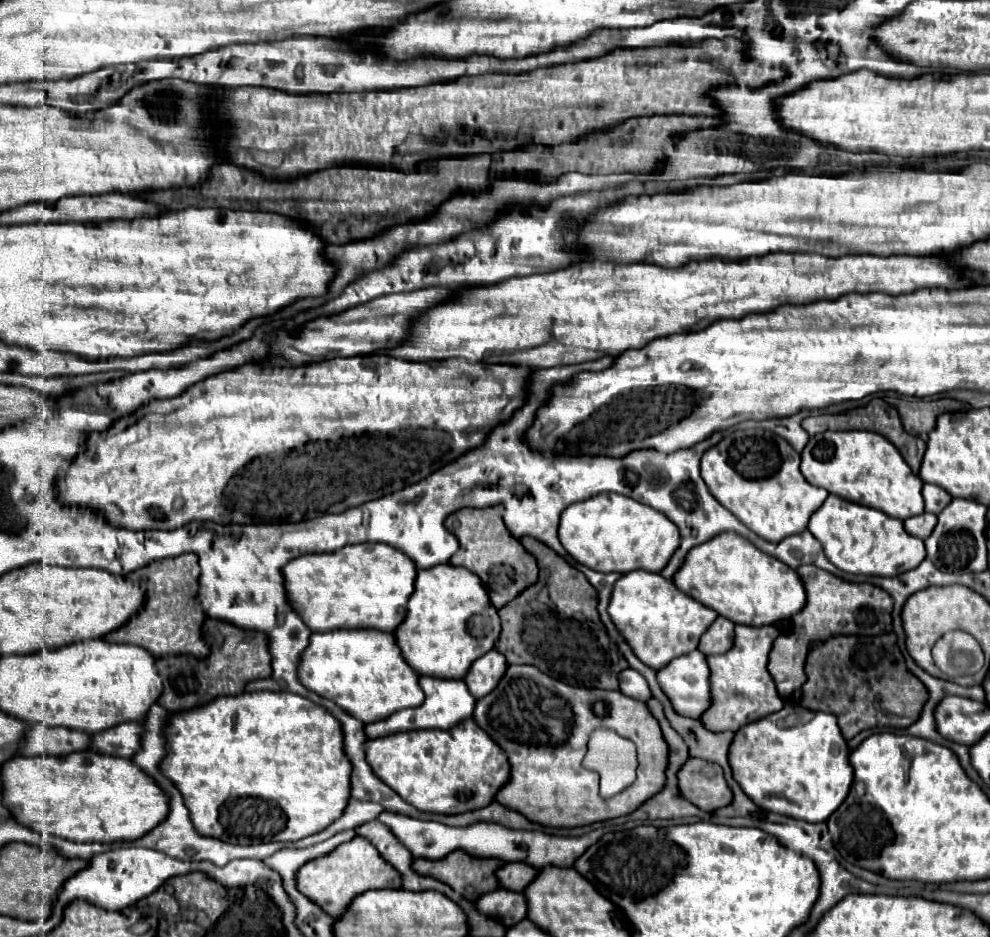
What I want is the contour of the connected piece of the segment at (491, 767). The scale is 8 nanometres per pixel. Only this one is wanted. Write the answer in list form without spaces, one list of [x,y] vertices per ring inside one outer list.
[[[473,719],[463,721],[453,729],[419,729],[413,733],[395,733],[379,739],[369,739],[365,743],[365,753],[373,773],[419,811],[455,815],[481,809],[493,801],[497,789],[509,779],[509,763],[501,747],[497,747],[497,743],[493,743],[491,737],[479,729]]]

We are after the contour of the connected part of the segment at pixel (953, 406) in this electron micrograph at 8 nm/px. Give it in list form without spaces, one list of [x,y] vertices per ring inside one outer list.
[[[885,397],[901,415],[903,427],[907,433],[913,433],[927,441],[929,431],[935,427],[935,421],[941,413],[963,411],[963,403],[955,399],[935,399],[935,401],[911,401],[903,397]]]

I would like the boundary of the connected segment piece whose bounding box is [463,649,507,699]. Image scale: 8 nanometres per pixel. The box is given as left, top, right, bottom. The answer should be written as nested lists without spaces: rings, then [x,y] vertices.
[[[493,649],[489,653],[485,653],[483,657],[479,657],[477,661],[473,661],[473,665],[469,667],[469,673],[465,675],[463,681],[467,683],[469,693],[473,693],[473,697],[479,699],[497,687],[505,669],[507,669],[505,657]]]

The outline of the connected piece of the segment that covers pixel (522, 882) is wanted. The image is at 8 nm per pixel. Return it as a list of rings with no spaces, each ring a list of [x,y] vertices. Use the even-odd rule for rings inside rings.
[[[503,863],[501,869],[497,869],[499,887],[509,891],[523,891],[535,873],[537,871],[527,863]]]

